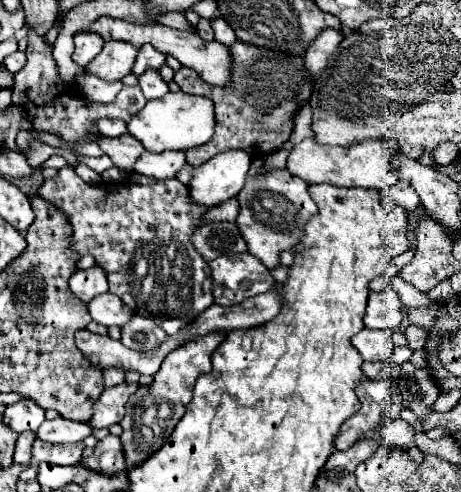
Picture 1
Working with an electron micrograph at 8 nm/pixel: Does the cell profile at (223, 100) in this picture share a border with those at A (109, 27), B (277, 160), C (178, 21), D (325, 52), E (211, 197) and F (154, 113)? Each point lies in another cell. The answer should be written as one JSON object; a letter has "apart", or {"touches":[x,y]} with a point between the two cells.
{"A":{"touches":[207,81]},"B":{"touches":[276,149]},"C":"apart","D":{"touches":[306,67]},"E":{"touches":[223,152]},"F":{"touches":[214,117]}}

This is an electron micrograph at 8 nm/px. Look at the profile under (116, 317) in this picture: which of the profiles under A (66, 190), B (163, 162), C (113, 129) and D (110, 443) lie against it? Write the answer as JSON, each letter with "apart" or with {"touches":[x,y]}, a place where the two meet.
{"A":{"touches":[122,300]},"B":"apart","C":"apart","D":"apart"}

